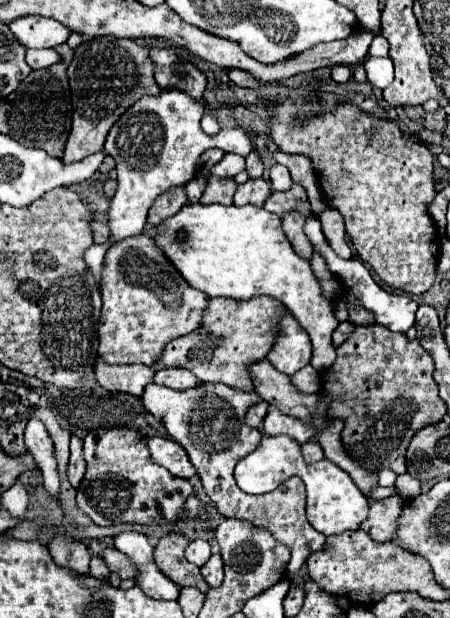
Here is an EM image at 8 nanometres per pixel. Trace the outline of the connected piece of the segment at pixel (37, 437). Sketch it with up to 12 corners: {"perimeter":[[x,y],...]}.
{"perimeter":[[29,418],[25,448],[37,460],[45,490],[59,498],[53,442],[41,420]]}

